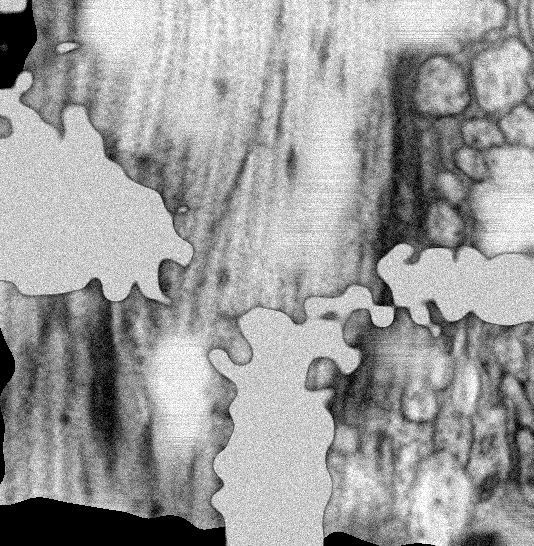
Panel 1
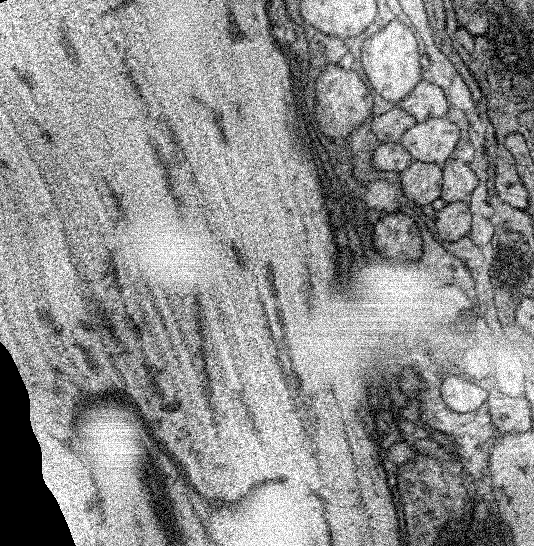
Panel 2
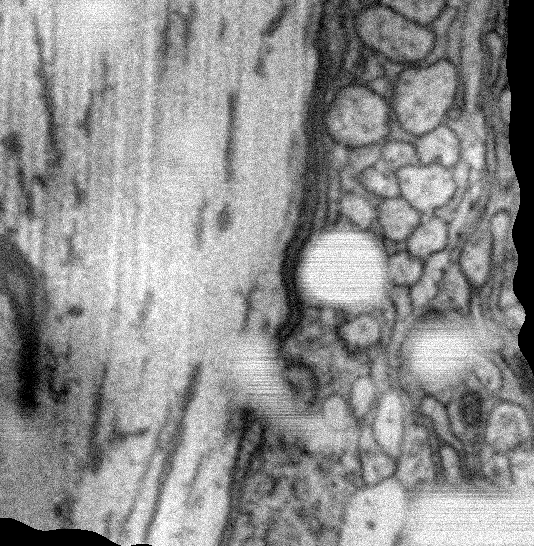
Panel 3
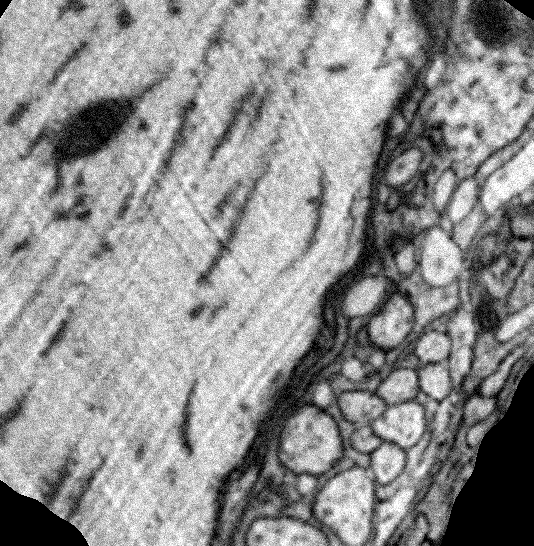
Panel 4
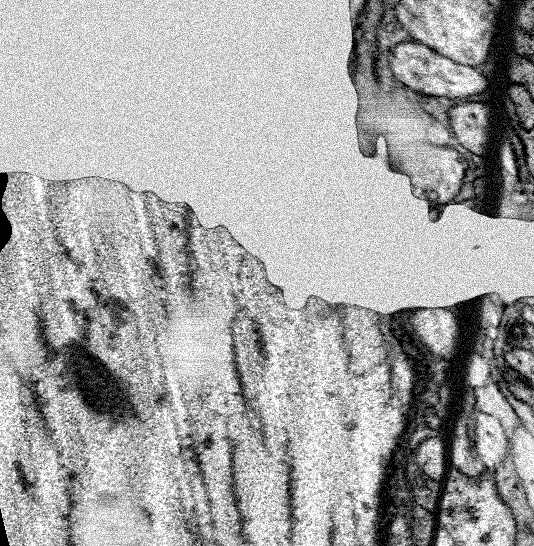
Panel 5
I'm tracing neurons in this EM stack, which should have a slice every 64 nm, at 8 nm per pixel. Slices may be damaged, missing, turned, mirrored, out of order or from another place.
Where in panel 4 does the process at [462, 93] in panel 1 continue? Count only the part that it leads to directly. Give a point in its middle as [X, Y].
[313, 442]

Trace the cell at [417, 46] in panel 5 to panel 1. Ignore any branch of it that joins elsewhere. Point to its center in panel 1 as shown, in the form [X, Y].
[468, 16]

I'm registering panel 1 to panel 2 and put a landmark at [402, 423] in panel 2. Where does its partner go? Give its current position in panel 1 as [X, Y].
[357, 412]

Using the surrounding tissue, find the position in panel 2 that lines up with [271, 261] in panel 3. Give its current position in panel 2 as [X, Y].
[320, 286]

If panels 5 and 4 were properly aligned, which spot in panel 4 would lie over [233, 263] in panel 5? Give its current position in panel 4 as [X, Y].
[152, 287]

